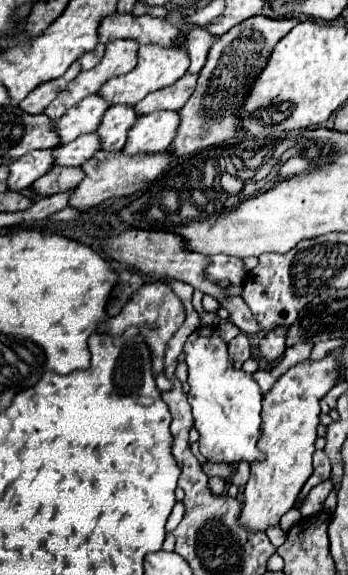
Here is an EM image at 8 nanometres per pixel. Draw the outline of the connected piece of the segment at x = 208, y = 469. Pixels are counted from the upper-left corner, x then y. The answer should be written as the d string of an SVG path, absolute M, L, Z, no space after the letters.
M206 462L202 468L204 468L206 476L220 476L224 480L228 476L232 476L232 472L234 472L234 468L230 464L210 464L210 462Z

